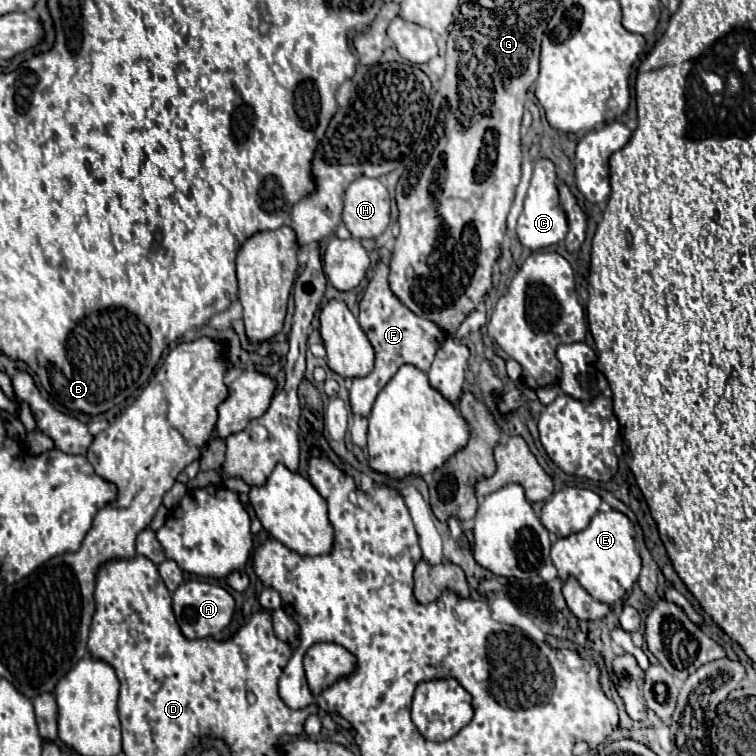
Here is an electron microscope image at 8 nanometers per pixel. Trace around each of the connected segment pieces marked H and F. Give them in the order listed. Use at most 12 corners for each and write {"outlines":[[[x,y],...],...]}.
{"outlines":[[[377,178],[345,190],[343,224],[353,238],[389,226],[391,198]],[[379,262],[359,324],[375,368],[349,388],[367,416],[403,364],[427,372],[445,332],[389,290]]]}

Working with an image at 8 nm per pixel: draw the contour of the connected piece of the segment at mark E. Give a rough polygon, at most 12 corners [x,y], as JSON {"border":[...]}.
{"border":[[597,512],[551,548],[561,582],[575,578],[615,604],[641,572],[631,520]]}

